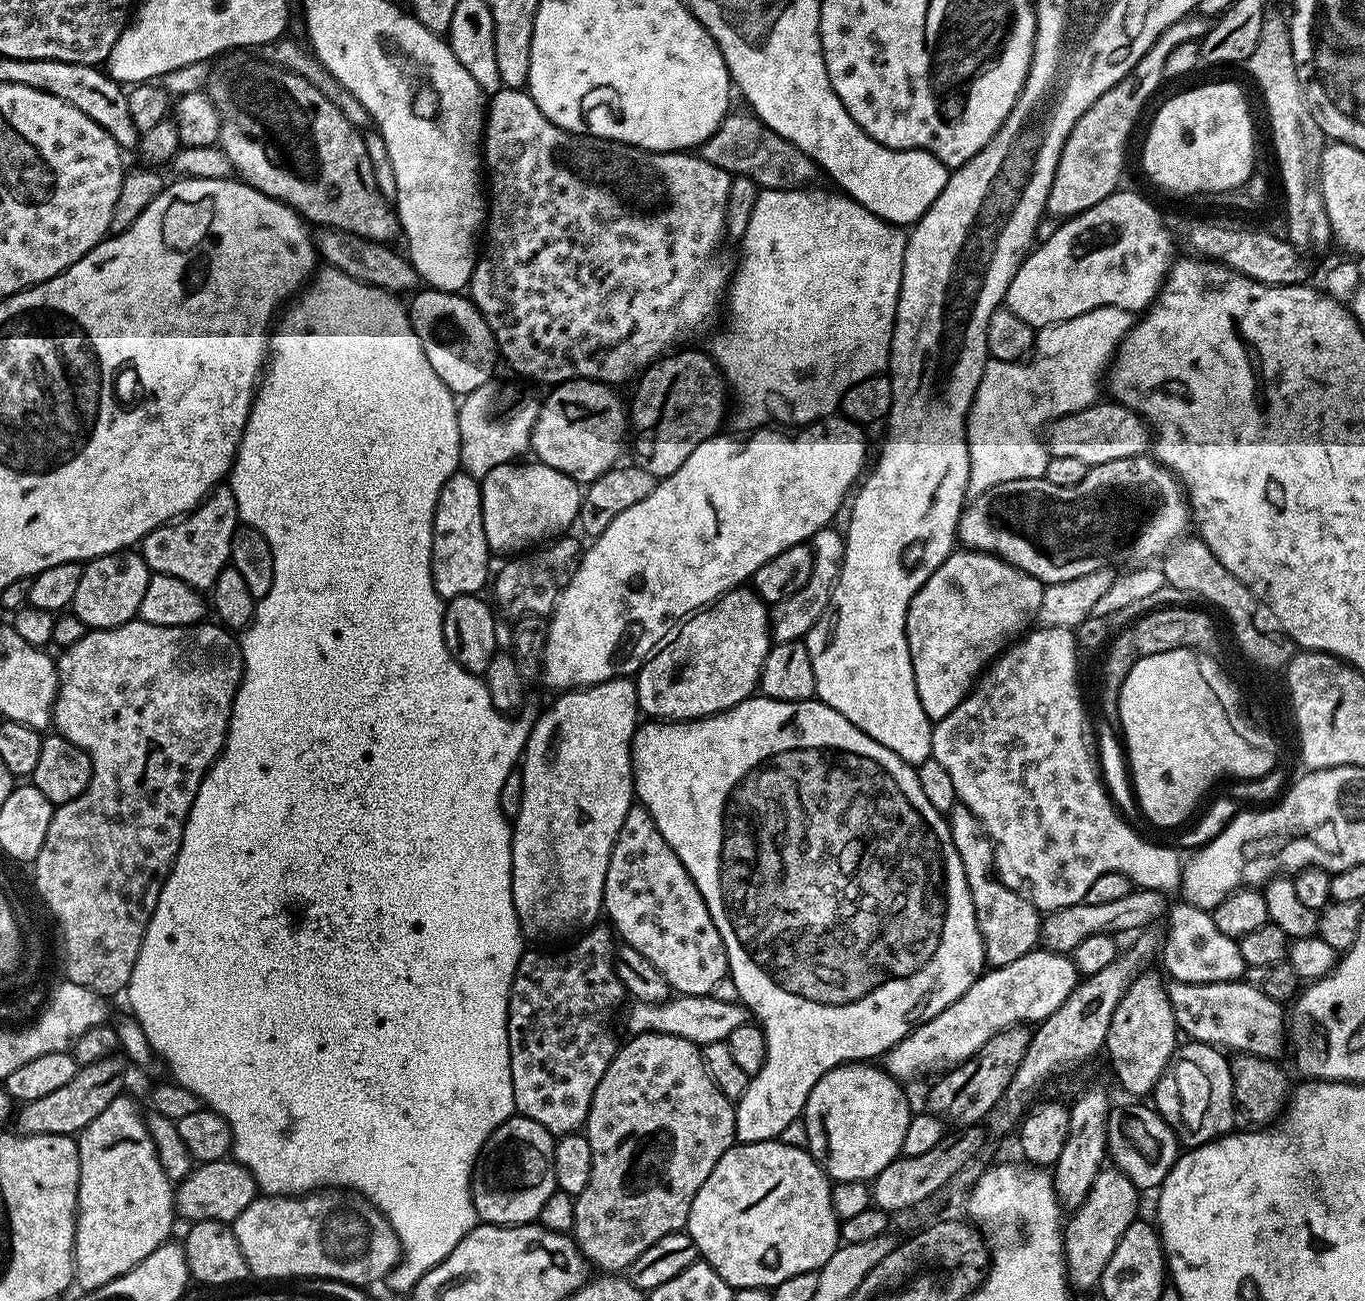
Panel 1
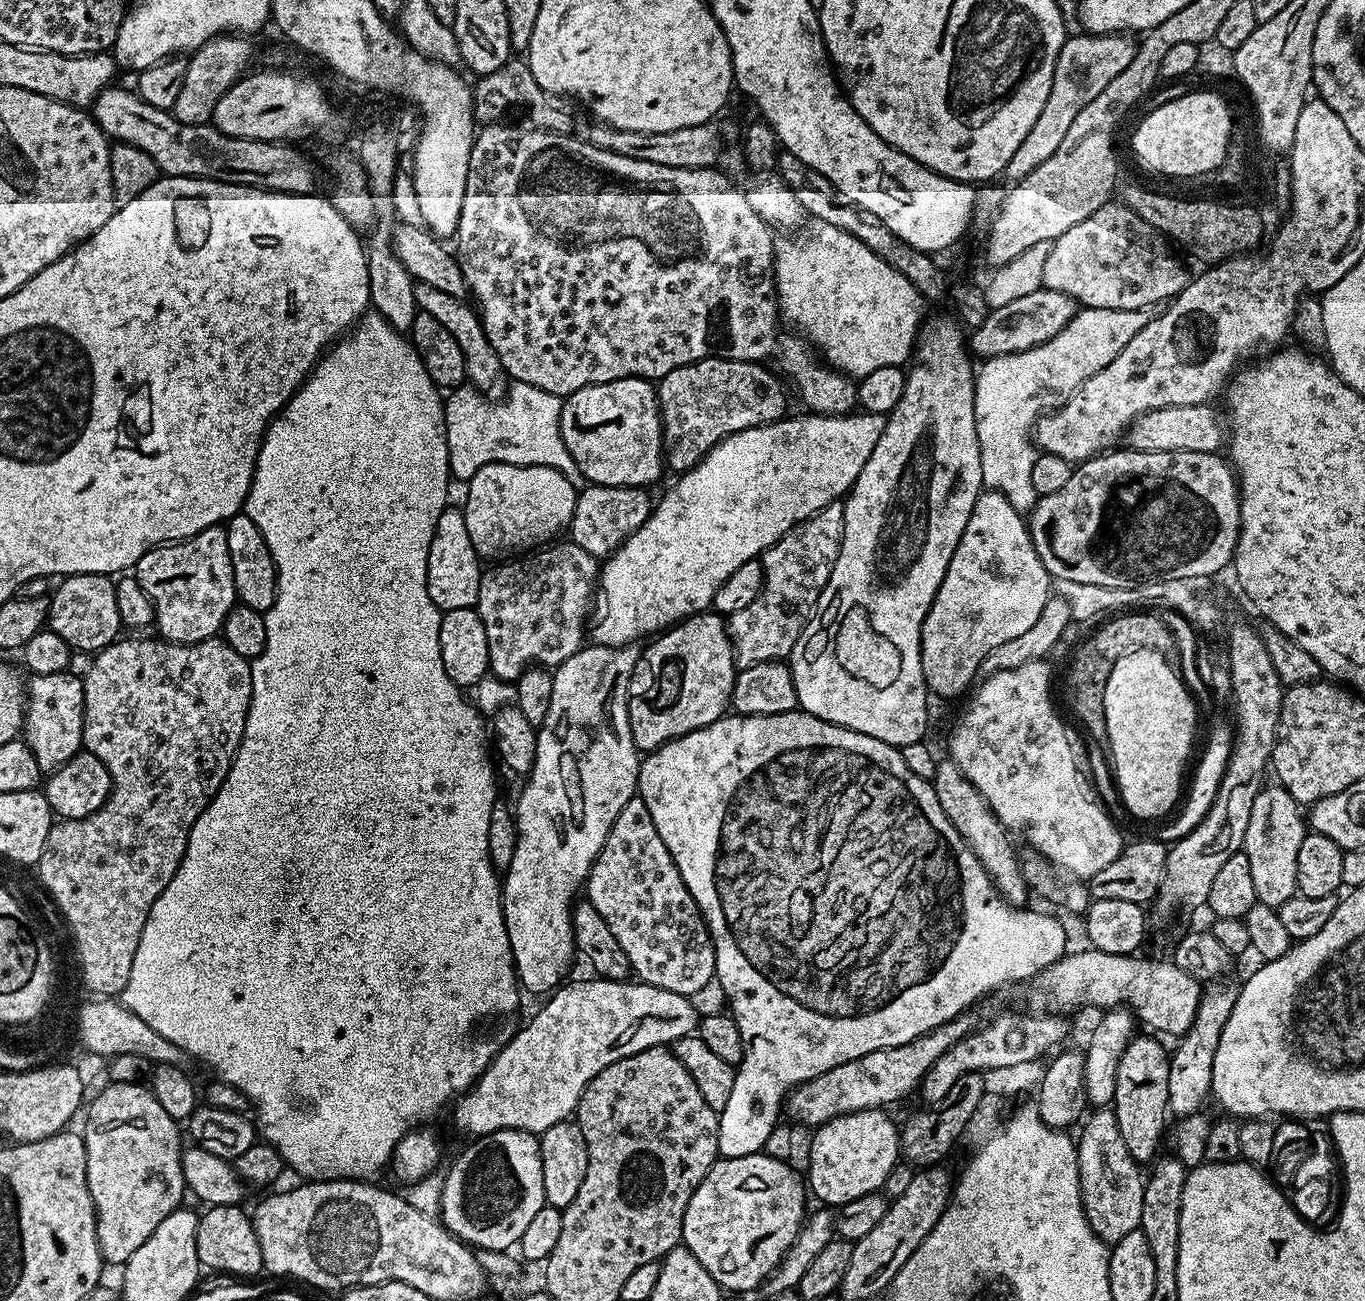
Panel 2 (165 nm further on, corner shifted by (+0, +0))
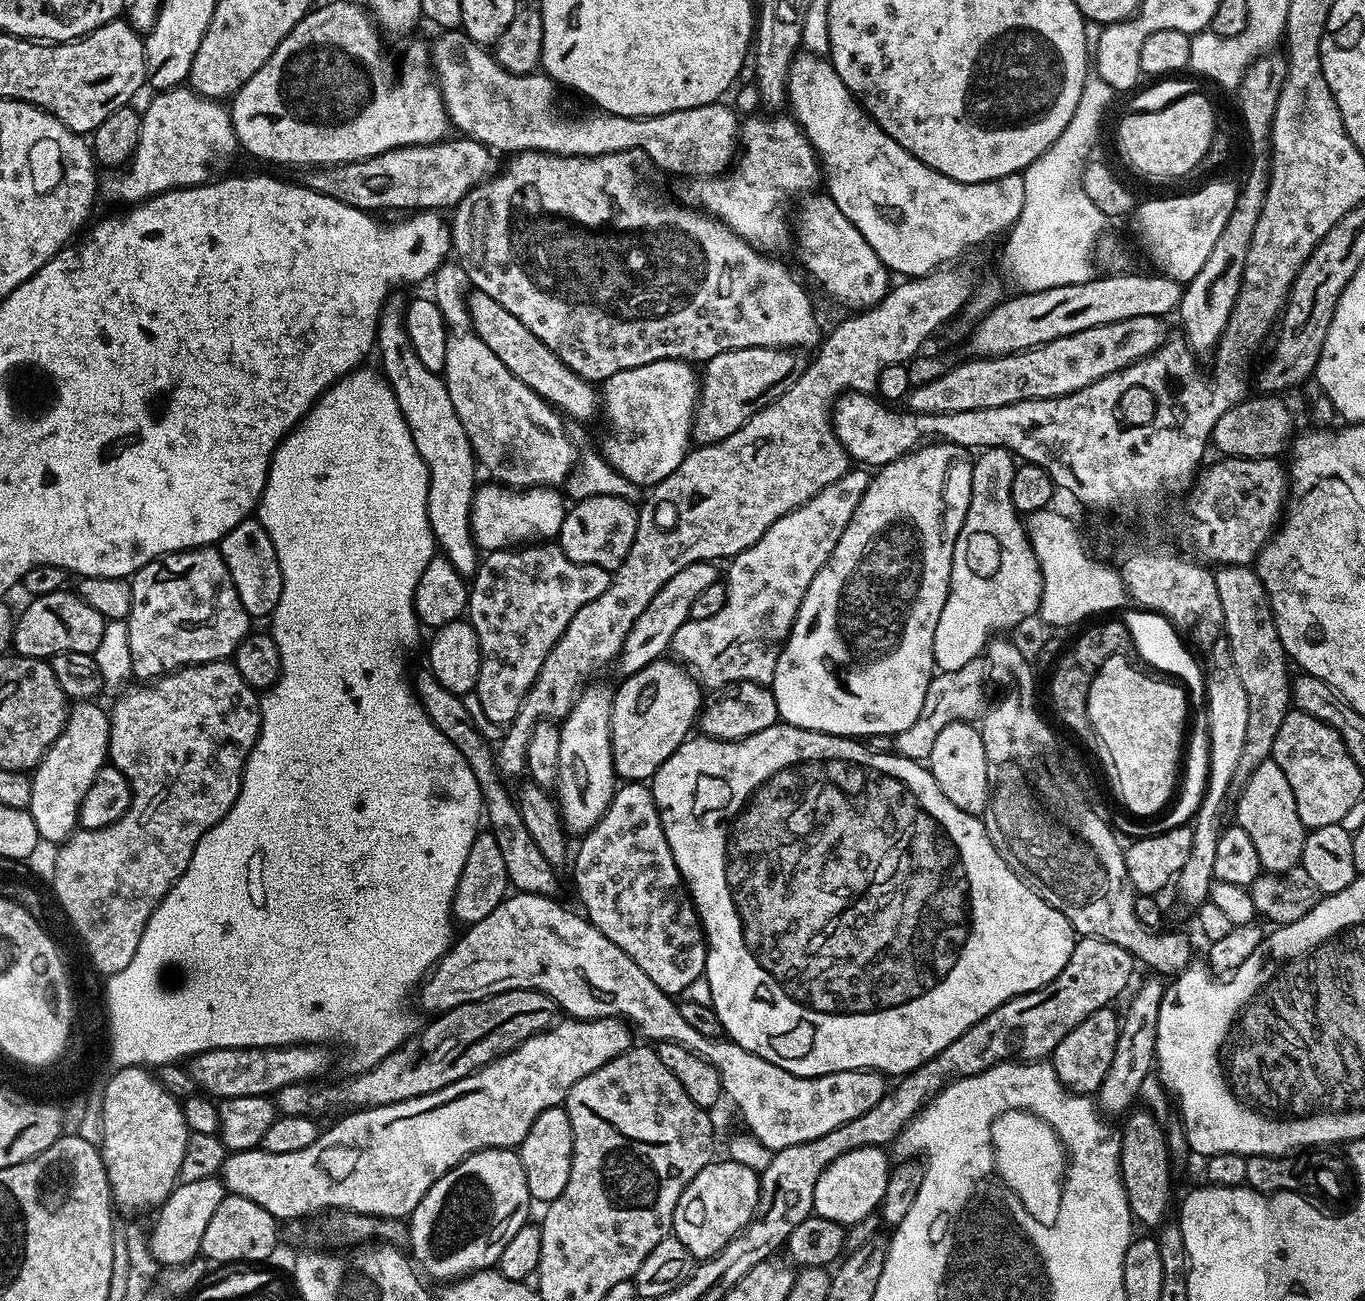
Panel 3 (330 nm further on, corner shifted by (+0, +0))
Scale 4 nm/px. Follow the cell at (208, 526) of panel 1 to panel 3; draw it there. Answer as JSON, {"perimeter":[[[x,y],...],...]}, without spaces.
{"perimeter":[[[205,546],[203,548],[188,548],[184,552],[172,552],[168,556],[159,556],[146,566],[142,566],[131,577],[132,605],[126,621],[129,632],[130,657],[133,659],[132,675],[137,681],[147,682],[156,679],[157,676],[166,676],[169,672],[177,672],[180,668],[188,668],[191,664],[205,664],[215,660],[227,660],[235,653],[238,642],[247,636],[250,631],[250,618],[238,602],[238,590],[234,590],[234,582],[230,578],[230,570],[226,570],[226,562],[222,558],[219,547]]]}

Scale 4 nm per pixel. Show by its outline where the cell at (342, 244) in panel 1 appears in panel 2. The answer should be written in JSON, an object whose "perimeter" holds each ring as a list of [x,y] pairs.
{"perimeter":[[[416,284],[415,287],[417,309],[430,314],[442,327],[450,330],[454,342],[458,342],[458,346],[464,355],[464,375],[467,383],[489,397],[499,397],[505,391],[506,380],[502,375],[498,354],[494,354],[494,350],[484,333],[484,328],[480,325],[477,309],[471,303],[465,302],[461,297],[445,294],[443,290],[438,290],[435,286]]]}

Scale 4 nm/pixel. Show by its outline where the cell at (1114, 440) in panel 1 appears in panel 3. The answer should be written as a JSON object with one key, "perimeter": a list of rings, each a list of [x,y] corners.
{"perimeter":[[[1275,395],[1254,396],[1246,398],[1241,404],[1235,404],[1230,410],[1226,410],[1226,414],[1222,414],[1222,418],[1218,418],[1210,441],[1211,447],[1220,451],[1217,453],[1242,458],[1276,458],[1293,439],[1291,410]]]}

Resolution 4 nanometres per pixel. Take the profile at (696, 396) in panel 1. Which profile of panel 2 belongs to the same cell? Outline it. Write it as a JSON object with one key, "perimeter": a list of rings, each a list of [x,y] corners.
{"perimeter":[[[708,356],[705,360],[699,360],[693,364],[678,366],[674,370],[670,370],[670,374],[666,374],[658,381],[656,399],[660,402],[660,425],[664,431],[664,459],[669,469],[673,468],[676,474],[688,472],[712,447],[714,447],[714,445],[718,442],[722,442],[730,434],[738,434],[747,428],[762,426],[763,424],[773,424],[775,420],[785,419],[786,411],[784,412],[784,407],[787,406],[788,400],[784,397],[783,386],[780,385],[781,377],[777,375],[775,371],[772,371],[773,373],[767,372],[764,368],[767,367],[765,367],[763,363],[753,362],[751,360],[726,360],[718,356]]]}

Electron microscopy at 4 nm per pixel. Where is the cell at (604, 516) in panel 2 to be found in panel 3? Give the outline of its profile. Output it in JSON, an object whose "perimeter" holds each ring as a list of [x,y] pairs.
{"perimeter":[[[594,496],[575,501],[564,514],[558,537],[560,549],[570,562],[615,570],[622,566],[626,554],[630,554],[630,546],[636,541],[637,511],[637,505],[625,497]]]}

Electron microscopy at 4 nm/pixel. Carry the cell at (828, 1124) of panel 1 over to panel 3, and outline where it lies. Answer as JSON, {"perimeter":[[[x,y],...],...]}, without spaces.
{"perimeter":[[[859,1148],[834,1158],[834,1162],[830,1162],[826,1170],[822,1170],[818,1186],[814,1186],[813,1213],[828,1218],[830,1222],[847,1226],[854,1222],[862,1222],[866,1214],[877,1211],[886,1194],[886,1182],[890,1171],[886,1153],[884,1148]]]}

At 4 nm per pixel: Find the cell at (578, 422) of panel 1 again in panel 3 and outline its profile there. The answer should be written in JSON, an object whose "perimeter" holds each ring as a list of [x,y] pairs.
{"perimeter":[[[663,360],[646,366],[634,366],[634,370],[618,370],[602,384],[602,416],[608,419],[608,437],[602,453],[612,468],[639,486],[651,486],[662,482],[688,457],[692,438],[692,419],[696,413],[696,400],[700,397],[700,376],[686,360]]]}

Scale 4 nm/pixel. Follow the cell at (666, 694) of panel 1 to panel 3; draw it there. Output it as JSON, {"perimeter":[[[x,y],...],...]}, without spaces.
{"perimeter":[[[668,659],[655,660],[633,676],[624,676],[620,689],[615,689],[612,697],[612,757],[614,770],[621,781],[651,781],[658,766],[662,766],[662,762],[666,762],[666,758],[670,758],[670,754],[674,754],[674,750],[678,750],[678,746],[689,739],[691,732],[688,731],[697,723],[702,703],[702,685],[683,663],[675,664]]]}

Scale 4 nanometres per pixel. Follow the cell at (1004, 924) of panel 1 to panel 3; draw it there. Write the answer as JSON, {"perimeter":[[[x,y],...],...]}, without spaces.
{"perimeter":[[[956,720],[946,726],[934,738],[934,746],[930,746],[930,754],[926,767],[931,772],[934,782],[946,794],[958,810],[966,810],[966,814],[980,816],[988,812],[988,778],[986,770],[986,746],[980,737],[979,727],[975,723]]]}

